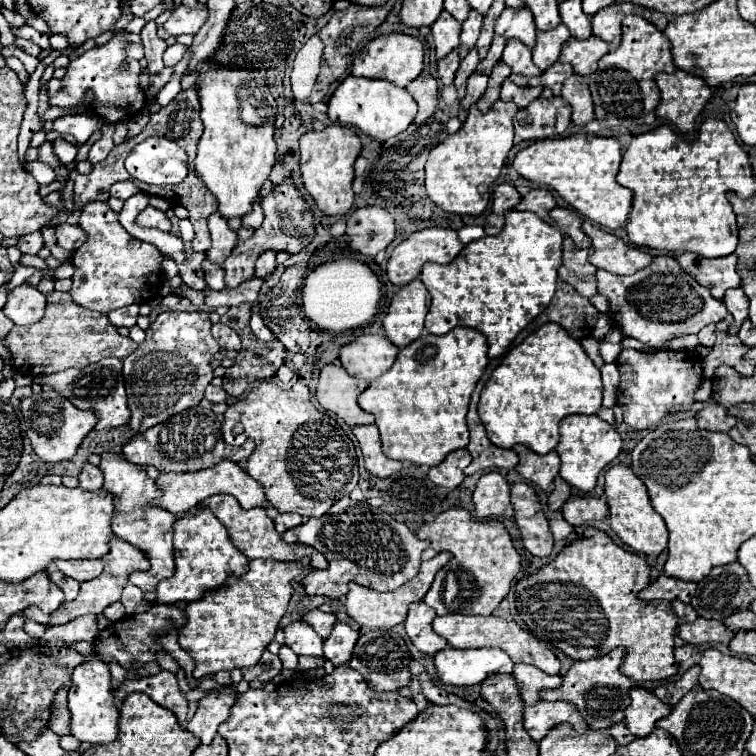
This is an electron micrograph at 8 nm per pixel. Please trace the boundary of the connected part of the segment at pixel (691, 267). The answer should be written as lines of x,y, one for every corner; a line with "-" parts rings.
683,253
677,257
679,265
685,273
689,273
699,285
707,287
715,299
723,299
729,287
739,287
741,279
737,275
737,255
731,253
727,257
707,259
701,255

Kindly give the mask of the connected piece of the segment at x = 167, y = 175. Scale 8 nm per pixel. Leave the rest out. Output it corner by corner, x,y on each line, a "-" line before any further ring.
149,137
129,153
125,169
141,183
181,183
187,177
187,155
175,141
165,137

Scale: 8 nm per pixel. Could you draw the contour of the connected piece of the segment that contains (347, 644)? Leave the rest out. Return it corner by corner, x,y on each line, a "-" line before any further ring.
335,623
333,629
331,629
331,635
323,641
325,657
327,657
333,665
343,665
343,663
347,663
347,659
351,657
351,647
355,645
357,639
359,639
359,633
353,631
349,625
345,625
345,623

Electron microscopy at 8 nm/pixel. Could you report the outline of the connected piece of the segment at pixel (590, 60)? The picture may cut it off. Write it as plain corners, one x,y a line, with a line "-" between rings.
591,35
589,39
571,37
567,43
563,43
559,61
571,63
577,75
591,75
593,71
597,71
597,61
605,53
609,53
609,43
595,35

